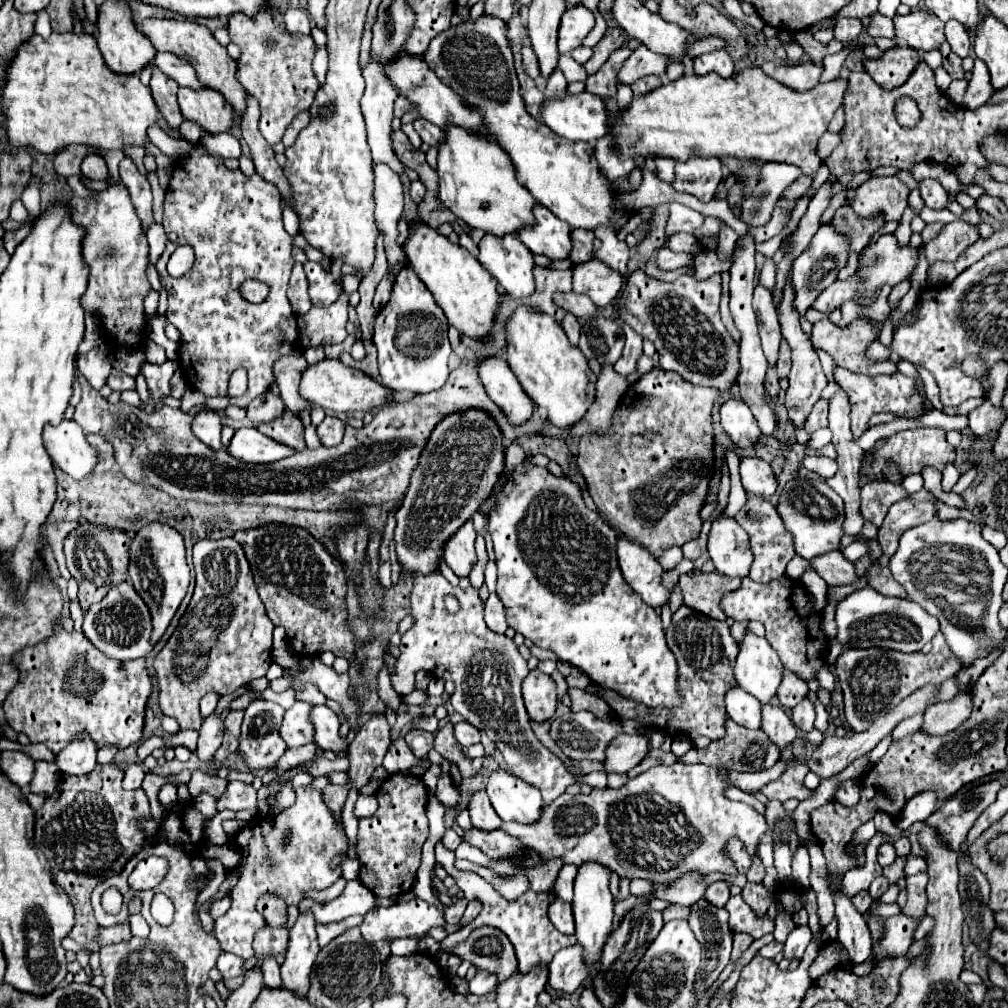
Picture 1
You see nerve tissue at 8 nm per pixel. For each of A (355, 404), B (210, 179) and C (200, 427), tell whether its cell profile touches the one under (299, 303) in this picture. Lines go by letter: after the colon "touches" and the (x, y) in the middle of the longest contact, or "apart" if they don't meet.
A: apart
B: touches (287, 294)
C: apart

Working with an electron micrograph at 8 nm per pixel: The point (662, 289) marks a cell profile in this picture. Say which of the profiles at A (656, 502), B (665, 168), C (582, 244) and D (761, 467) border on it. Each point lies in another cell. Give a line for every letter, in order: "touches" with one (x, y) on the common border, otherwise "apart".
A: touches (691, 382)
B: apart
C: apart
D: apart

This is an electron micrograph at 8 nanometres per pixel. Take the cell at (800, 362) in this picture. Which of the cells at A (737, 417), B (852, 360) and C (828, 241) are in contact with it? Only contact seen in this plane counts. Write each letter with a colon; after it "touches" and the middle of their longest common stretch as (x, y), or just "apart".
A: apart
B: touches (812, 344)
C: touches (794, 294)

